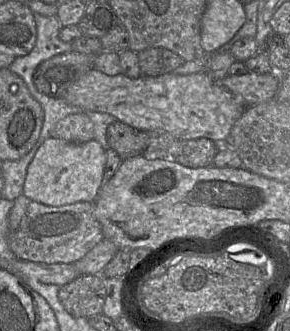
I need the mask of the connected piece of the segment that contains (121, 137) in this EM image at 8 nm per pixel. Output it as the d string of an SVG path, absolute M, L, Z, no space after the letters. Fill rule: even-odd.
M119 120L110 124L106 131L108 147L123 159L142 156L149 145L147 132L138 130Z

